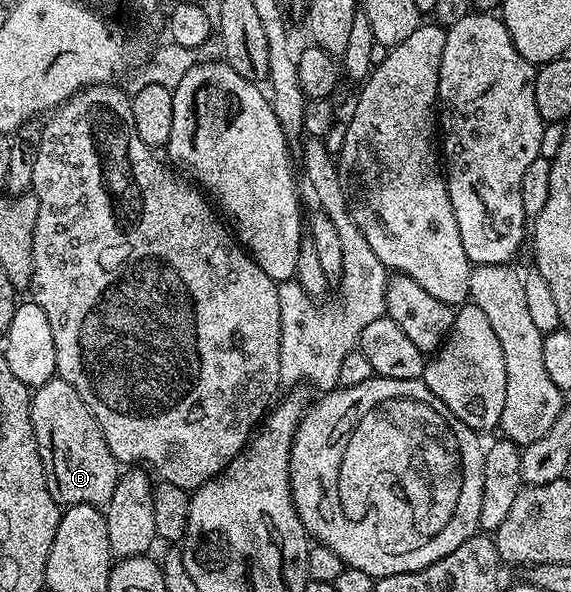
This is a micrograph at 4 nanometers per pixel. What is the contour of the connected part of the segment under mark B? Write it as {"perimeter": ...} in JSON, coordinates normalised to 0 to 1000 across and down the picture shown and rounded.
{"perimeter":[[[86,639],[75,652],[58,660],[53,713],[60,718],[68,755],[84,762],[84,801],[103,850],[116,855],[154,851],[184,856],[196,845],[196,831],[203,831],[210,784],[196,770],[175,730],[175,716],[168,716],[154,682],[140,676],[133,655],[126,655],[126,649],[110,639]]]}

